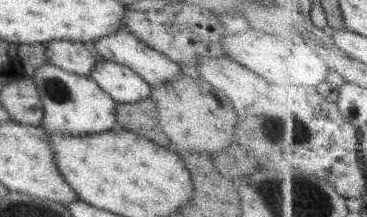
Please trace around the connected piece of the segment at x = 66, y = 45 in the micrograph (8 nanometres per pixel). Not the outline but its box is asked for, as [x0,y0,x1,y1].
[45,40,97,77]

